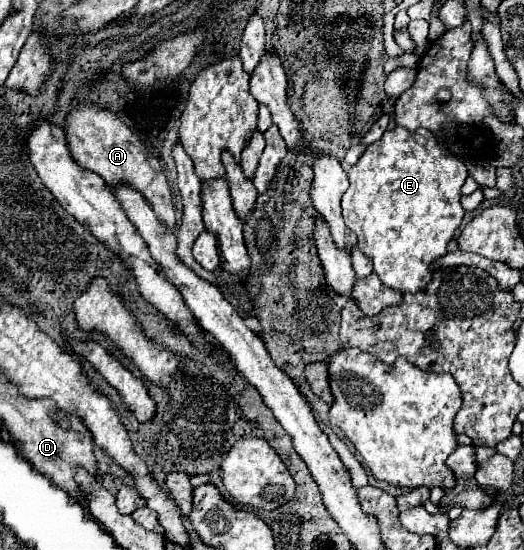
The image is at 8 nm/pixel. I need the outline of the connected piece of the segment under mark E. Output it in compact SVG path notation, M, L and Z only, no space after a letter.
M395 126L393 130L385 130L385 134L383 134L383 138L381 138L379 142L373 142L373 144L369 144L369 146L365 148L363 156L361 156L359 162L347 172L347 176L349 176L349 182L351 182L351 184L349 184L347 192L343 194L343 200L341 200L343 218L345 218L347 228L351 228L351 230L357 234L361 250L371 258L375 274L383 280L383 284L387 284L389 288L399 290L399 292L415 292L415 290L423 288L423 286L431 280L431 262L433 262L435 258L447 254L447 244L449 244L449 240L453 238L453 234L455 234L455 230L459 228L459 224L461 224L461 220L463 220L463 214L465 214L465 210L461 208L461 202L459 202L459 200L461 200L461 186L463 186L463 182L465 182L465 178L467 178L467 166L463 164L463 160L455 158L455 156L449 152L449 148L447 148L443 142L439 142L439 138L437 138L435 134L431 134L429 130L423 128L423 130L409 132L409 130L403 130L403 128Z

